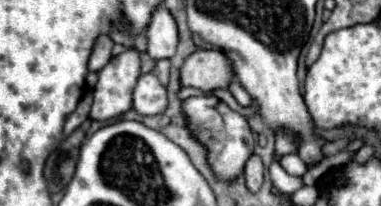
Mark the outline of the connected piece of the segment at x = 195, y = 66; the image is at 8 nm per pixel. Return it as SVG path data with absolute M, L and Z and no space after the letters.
M198 49L186 59L180 69L182 87L196 87L200 91L228 89L234 81L232 63L224 51Z

